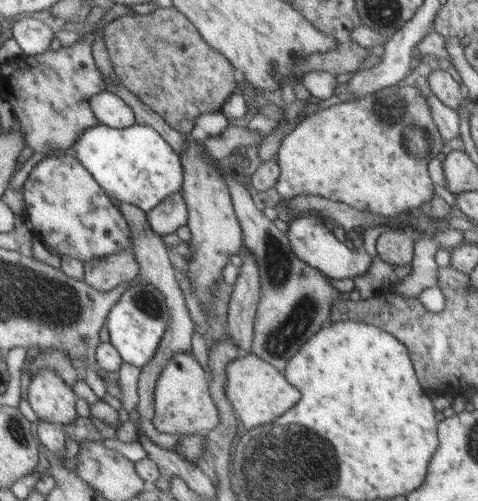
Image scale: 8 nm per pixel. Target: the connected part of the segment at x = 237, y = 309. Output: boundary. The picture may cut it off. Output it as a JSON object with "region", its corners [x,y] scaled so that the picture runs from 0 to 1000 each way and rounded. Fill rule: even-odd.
{"region":[[[508,503],[508,525],[494,547],[477,605],[477,669],[510,707],[525,703],[536,613],[546,597],[542,533],[529,505]]]}

